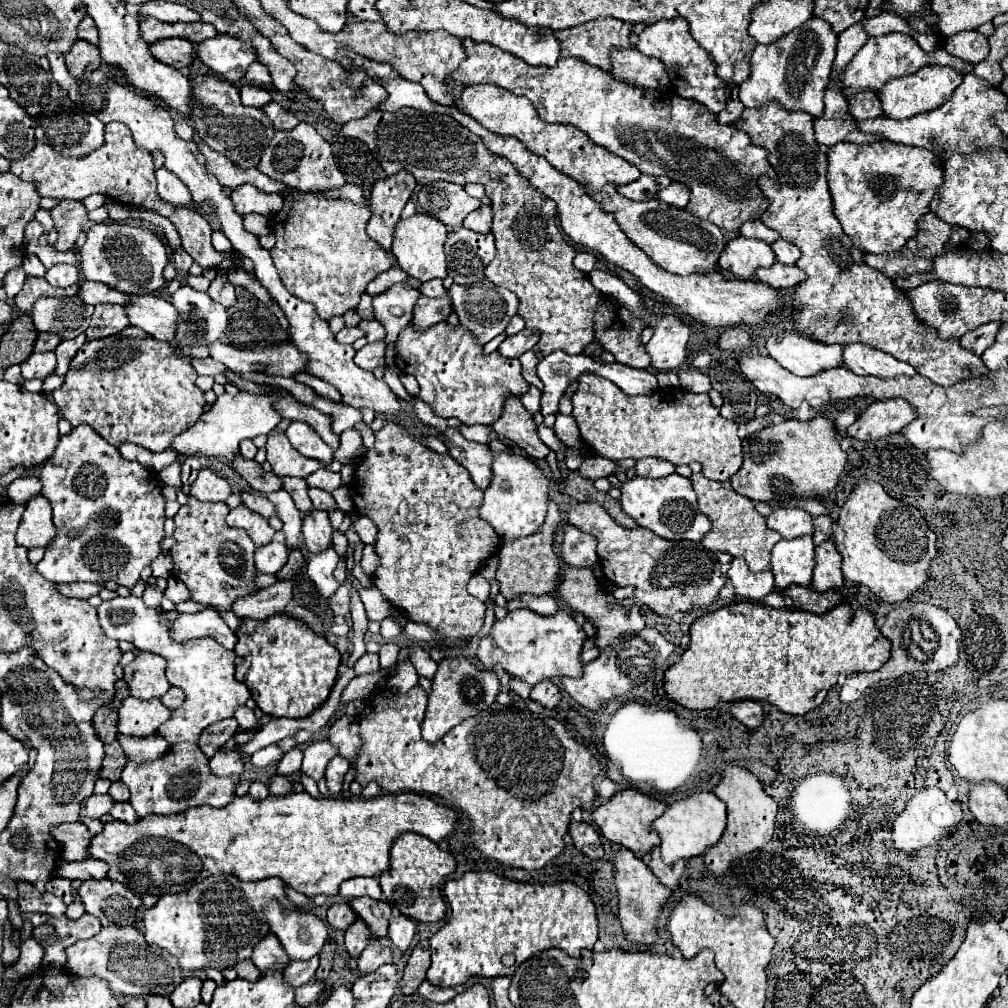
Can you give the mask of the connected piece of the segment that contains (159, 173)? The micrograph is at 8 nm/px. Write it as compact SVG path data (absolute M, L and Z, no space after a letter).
M164 165L156 169L156 179L158 179L158 195L164 201L172 203L174 207L188 207L192 203L186 185L172 171L166 171Z

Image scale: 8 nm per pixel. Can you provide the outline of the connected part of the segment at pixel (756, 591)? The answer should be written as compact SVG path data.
M734 557L728 569L728 579L732 581L734 589L738 595L744 595L748 599L762 601L768 593L774 591L774 575L772 571L762 571L762 573L752 573L746 567L746 561L742 557Z

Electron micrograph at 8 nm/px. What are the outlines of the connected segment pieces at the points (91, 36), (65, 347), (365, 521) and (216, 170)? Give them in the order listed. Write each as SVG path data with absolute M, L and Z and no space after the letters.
M84 17L80 27L78 27L78 37L96 45L98 47L98 29L96 29L96 23L92 17Z
M78 335L70 341L62 341L58 347L56 347L56 357L58 357L58 367L56 367L56 375L66 375L68 367L70 367L70 359L76 355L76 351L84 345L86 341L86 335Z
M358 517L356 521L354 521L354 527L356 527L356 533L360 535L360 539L362 539L362 543L370 543L370 545L374 545L376 543L376 533L378 533L378 529L376 529L376 525L368 519L368 517Z
M198 143L198 149L200 153L206 157L206 167L208 171L222 183L222 187L226 189L236 189L244 183L252 183L256 185L260 191L266 191L266 193L282 193L286 191L286 187L274 179L270 179L268 175L260 173L256 167L250 167L250 169L242 169L238 165L234 165L226 155L218 153L218 151L212 151L206 143Z

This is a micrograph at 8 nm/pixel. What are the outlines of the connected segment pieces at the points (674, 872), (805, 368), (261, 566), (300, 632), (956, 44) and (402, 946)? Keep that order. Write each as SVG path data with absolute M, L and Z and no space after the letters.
M654 847L652 853L650 853L650 859L648 859L648 867L660 879L660 883L664 883L666 887L670 887L670 889L678 889L680 887L680 877L684 873L684 861L678 861L678 863L674 863L670 867L670 865L666 865L662 861L658 847Z
M784 331L780 337L768 337L766 349L778 365L800 377L810 377L824 369L838 367L844 351L842 345L826 345L812 341L808 335L790 331Z
M268 543L264 547L256 549L256 571L258 573L276 573L284 567L288 559L288 547L284 543Z
M274 615L266 621L244 619L236 631L236 679L250 689L256 705L270 717L308 717L330 695L338 677L340 653L302 621Z
M962 31L946 39L944 51L966 63L976 65L988 55L988 39L978 31Z
M392 915L390 919L390 941L394 943L394 947L398 947L402 953L408 951L412 939L414 939L414 933L416 933L416 921L406 917L406 915Z

